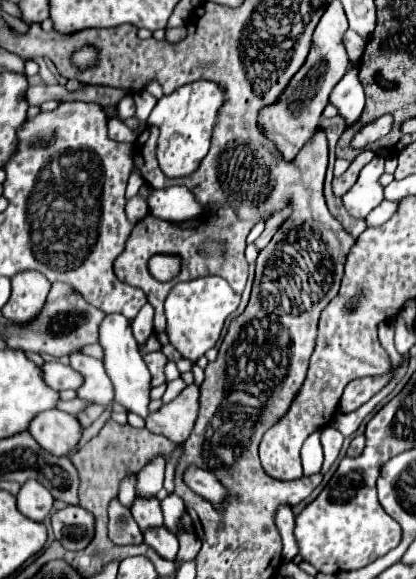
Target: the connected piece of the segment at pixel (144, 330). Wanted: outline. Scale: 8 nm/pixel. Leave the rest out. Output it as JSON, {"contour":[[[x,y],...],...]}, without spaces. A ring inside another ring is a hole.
{"contour":[[[147,306],[141,308],[141,312],[133,320],[133,336],[143,346],[151,334],[153,334],[153,306]]]}

